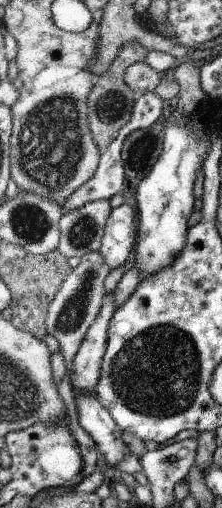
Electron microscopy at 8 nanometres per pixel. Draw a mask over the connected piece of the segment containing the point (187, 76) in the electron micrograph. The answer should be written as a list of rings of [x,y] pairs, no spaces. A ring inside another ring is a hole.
[[[189,61],[182,63],[171,73],[170,77],[180,86],[180,92],[177,94],[176,115],[196,115],[198,109],[200,109],[200,103],[205,99],[200,76],[203,65],[203,61]]]

